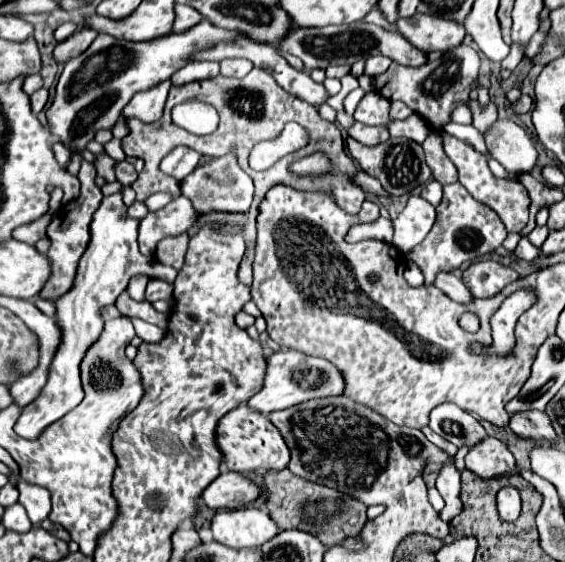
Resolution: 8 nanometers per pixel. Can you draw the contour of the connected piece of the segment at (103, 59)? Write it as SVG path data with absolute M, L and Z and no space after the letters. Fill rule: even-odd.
M207 18L185 32L169 32L167 36L147 42L129 42L99 34L97 40L81 56L65 64L57 82L55 100L47 110L49 132L57 136L57 140L71 152L69 174L77 176L83 162L81 152L87 150L87 144L99 130L111 130L115 126L123 114L123 108L135 96L135 92L147 90L163 80L171 80L171 76L187 66L197 52L211 50L223 42L237 42L241 38L251 40L243 32L219 28Z

